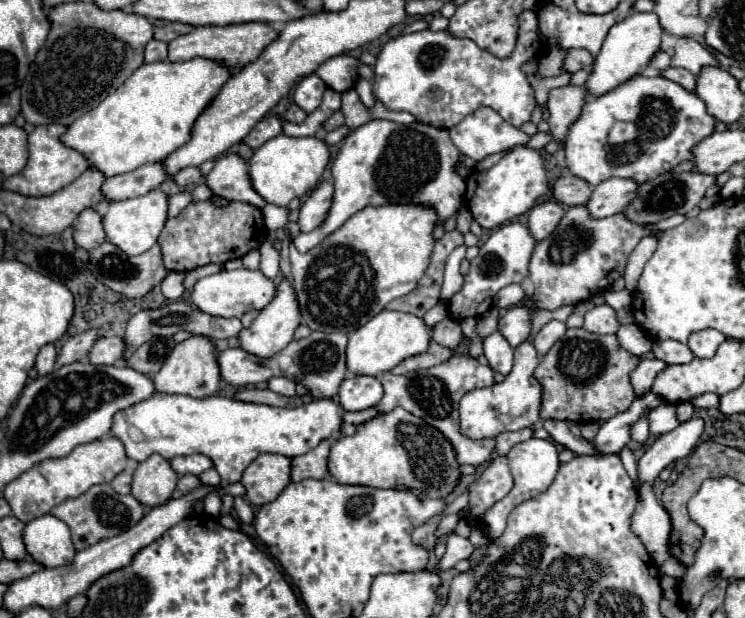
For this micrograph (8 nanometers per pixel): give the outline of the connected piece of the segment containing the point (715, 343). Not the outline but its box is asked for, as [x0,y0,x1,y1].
[688,330,726,358]

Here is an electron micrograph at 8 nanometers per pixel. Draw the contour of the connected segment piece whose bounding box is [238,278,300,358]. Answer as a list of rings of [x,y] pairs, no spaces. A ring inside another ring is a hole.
[[[282,278],[278,284],[278,292],[276,292],[274,300],[264,310],[260,310],[258,318],[254,320],[254,324],[250,328],[240,330],[240,334],[238,334],[240,348],[244,348],[246,352],[252,352],[256,356],[262,356],[262,358],[274,356],[280,348],[286,348],[292,342],[294,330],[298,328],[298,324],[300,324],[300,304],[298,304],[292,280]]]

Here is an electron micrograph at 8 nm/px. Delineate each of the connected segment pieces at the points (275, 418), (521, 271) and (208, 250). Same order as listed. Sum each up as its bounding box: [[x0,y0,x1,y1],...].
[[112,394,344,518],[448,222,536,320],[158,200,268,272]]

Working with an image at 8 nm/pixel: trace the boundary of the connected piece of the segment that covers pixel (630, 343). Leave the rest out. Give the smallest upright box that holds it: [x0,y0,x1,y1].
[616,324,654,356]

